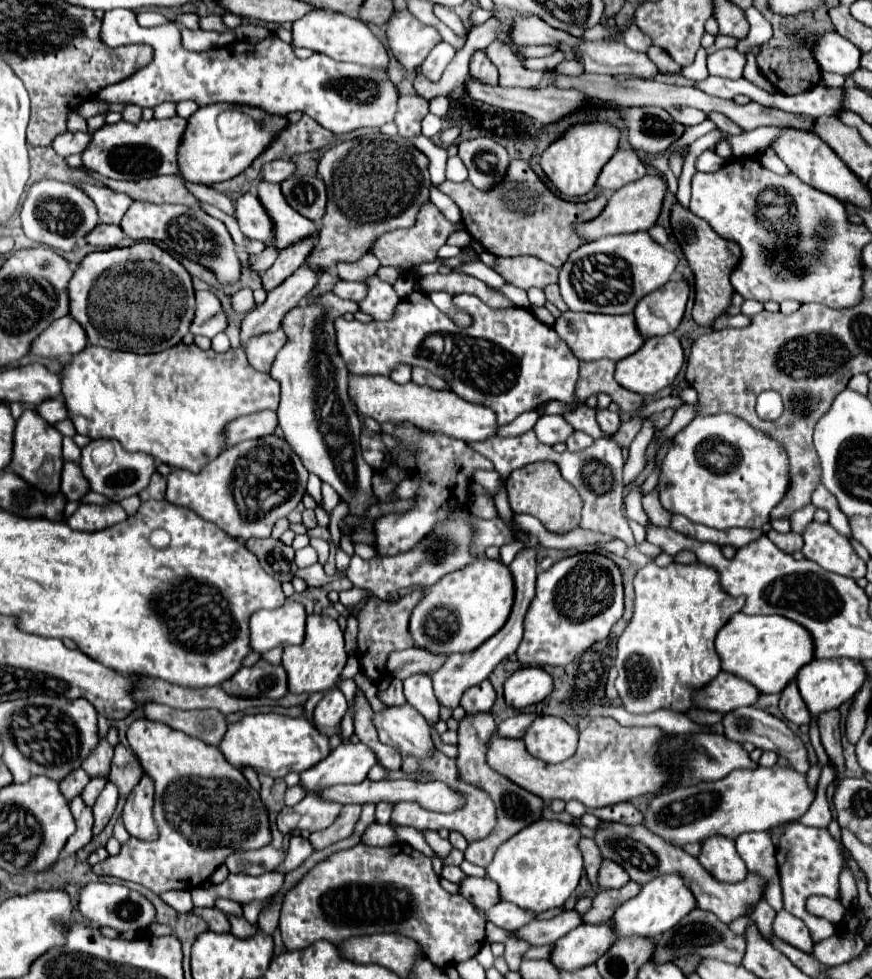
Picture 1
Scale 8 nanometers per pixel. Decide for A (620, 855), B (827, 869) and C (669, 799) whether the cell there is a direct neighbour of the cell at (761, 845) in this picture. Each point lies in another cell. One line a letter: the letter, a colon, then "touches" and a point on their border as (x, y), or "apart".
A: touches (759, 877)
B: touches (776, 863)
C: touches (750, 831)

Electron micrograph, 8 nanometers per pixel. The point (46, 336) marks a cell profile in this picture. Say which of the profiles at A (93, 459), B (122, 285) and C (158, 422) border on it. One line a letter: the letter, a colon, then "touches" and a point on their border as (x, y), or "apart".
A: apart
B: touches (81, 327)
C: touches (80, 350)

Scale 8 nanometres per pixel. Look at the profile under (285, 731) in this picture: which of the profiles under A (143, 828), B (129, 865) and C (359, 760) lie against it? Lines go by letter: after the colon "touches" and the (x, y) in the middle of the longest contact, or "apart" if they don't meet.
A: apart
B: touches (228, 760)
C: touches (316, 762)

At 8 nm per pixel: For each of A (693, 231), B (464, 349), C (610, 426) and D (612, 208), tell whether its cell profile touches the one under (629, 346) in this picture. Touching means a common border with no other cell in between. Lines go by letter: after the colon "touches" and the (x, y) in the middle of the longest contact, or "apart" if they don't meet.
A: apart
B: touches (565, 344)
C: apart
D: apart

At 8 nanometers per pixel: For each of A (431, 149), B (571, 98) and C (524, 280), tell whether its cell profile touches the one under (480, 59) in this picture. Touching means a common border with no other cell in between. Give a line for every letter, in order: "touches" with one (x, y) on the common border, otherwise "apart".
A: apart
B: touches (481, 81)
C: apart

